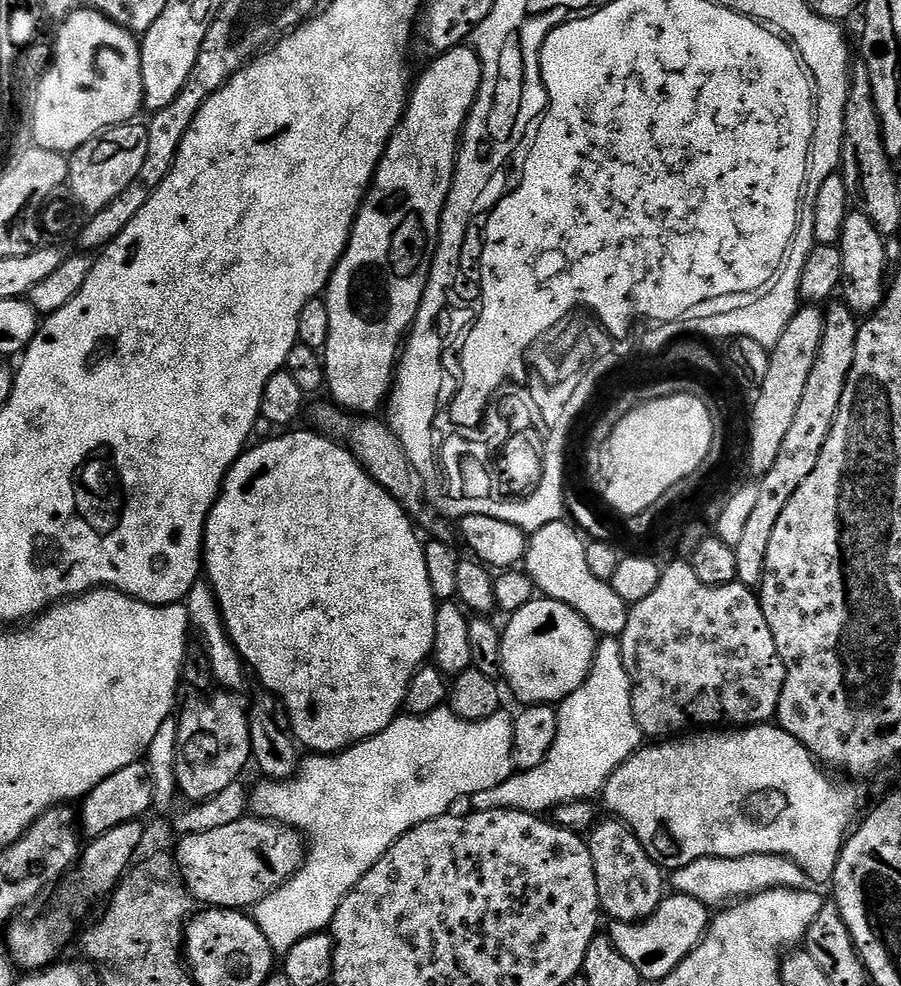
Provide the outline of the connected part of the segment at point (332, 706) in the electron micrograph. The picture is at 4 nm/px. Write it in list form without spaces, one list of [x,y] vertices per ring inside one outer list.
[[[288,430],[276,434],[273,440],[253,443],[234,462],[204,524],[202,568],[216,592],[225,630],[233,646],[240,652],[244,664],[256,671],[257,678],[264,683],[261,685],[278,698],[283,711],[284,708],[288,711],[287,723],[297,745],[308,747],[307,751],[312,754],[331,754],[370,739],[386,730],[386,726],[401,715],[414,674],[429,663],[432,655],[438,601],[430,586],[430,574],[426,574],[424,544],[416,537],[417,525],[413,517],[359,464],[355,454],[341,441],[322,436],[315,430],[296,431]]]

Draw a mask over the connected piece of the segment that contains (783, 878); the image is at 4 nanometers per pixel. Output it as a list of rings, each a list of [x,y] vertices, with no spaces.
[[[754,854],[742,858],[707,856],[698,858],[698,862],[690,862],[685,868],[675,869],[670,876],[670,888],[673,893],[690,896],[709,906],[720,903],[723,905],[733,898],[747,898],[771,888],[804,890],[809,887],[809,884],[808,875],[804,873],[802,866],[798,866],[789,856],[774,854]]]

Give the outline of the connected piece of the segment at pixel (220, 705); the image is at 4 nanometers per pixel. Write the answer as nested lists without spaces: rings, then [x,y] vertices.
[[[216,690],[207,698],[194,698],[178,716],[178,742],[176,743],[176,787],[181,797],[192,800],[193,805],[203,804],[205,800],[222,794],[222,790],[233,787],[244,772],[244,767],[252,760],[250,746],[250,726],[248,708],[239,700],[235,691]]]

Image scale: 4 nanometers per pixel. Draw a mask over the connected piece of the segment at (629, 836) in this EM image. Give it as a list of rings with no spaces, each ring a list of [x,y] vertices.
[[[615,818],[607,819],[602,821],[601,824],[599,821],[587,837],[590,858],[594,862],[594,874],[598,882],[600,906],[603,915],[609,921],[621,920],[627,924],[635,924],[648,916],[652,916],[654,910],[658,910],[661,900],[666,895],[666,876],[660,865],[653,862],[650,854],[646,854],[642,842],[638,842],[638,838],[630,831],[624,821]]]

